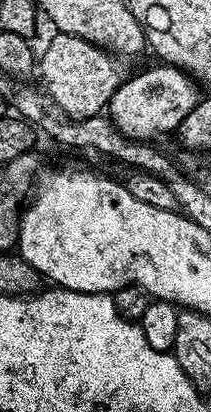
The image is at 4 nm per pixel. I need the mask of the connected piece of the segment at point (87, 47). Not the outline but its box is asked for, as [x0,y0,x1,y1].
[39,32,122,118]

